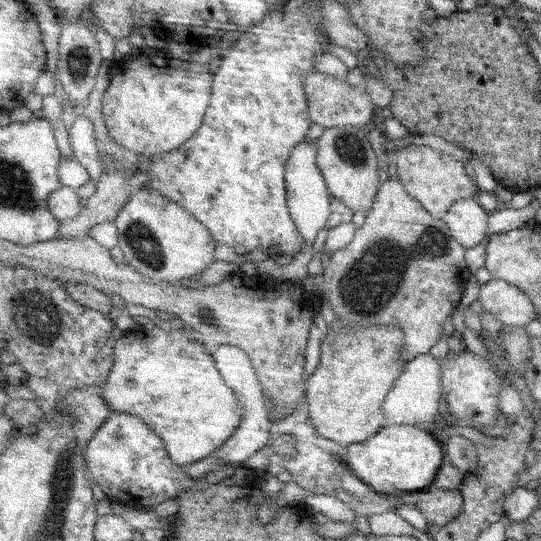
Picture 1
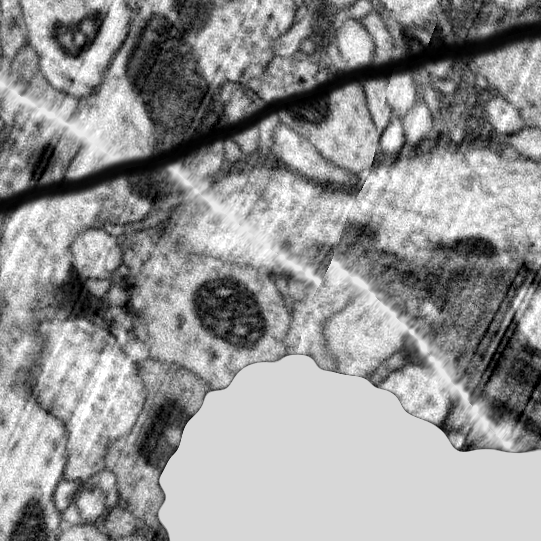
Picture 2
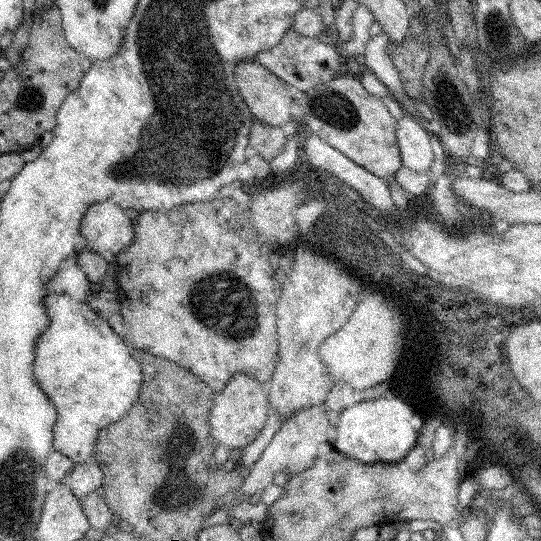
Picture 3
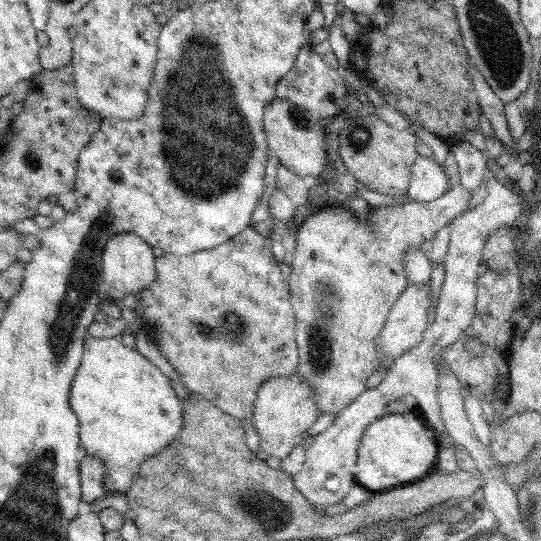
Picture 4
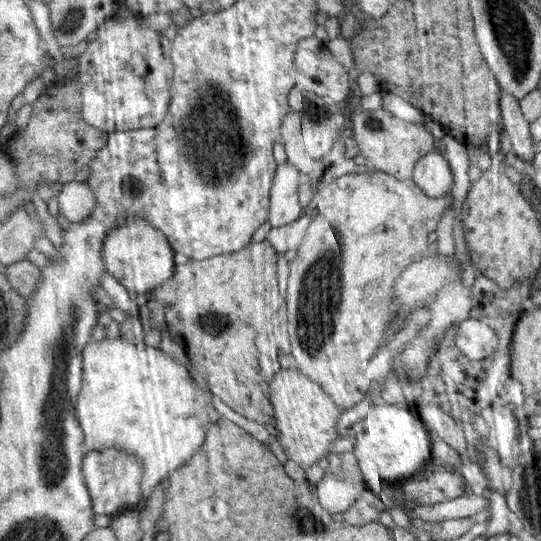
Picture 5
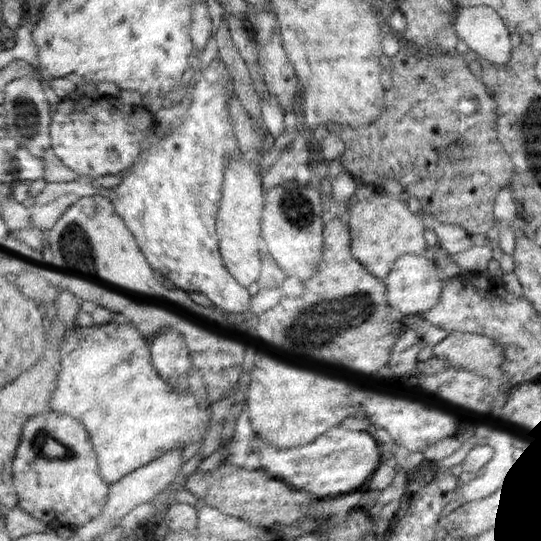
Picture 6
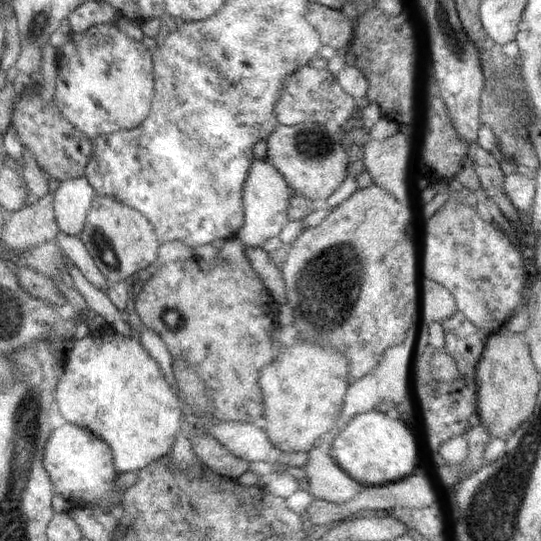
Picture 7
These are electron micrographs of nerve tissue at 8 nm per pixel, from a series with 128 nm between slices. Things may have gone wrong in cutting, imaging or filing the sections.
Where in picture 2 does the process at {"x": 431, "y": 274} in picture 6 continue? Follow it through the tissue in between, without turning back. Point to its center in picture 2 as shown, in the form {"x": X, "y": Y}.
{"x": 398, "y": 82}

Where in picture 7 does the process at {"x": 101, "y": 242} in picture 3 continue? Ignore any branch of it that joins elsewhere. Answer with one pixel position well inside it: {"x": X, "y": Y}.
{"x": 121, "y": 241}

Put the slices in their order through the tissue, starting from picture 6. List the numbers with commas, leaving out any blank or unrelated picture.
6, 1, 7, 5, 4, 3, 2

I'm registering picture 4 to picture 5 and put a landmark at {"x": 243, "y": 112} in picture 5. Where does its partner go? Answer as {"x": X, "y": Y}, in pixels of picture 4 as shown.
{"x": 236, "y": 109}

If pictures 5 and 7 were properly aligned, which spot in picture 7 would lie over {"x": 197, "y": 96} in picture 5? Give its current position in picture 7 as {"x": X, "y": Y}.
{"x": 170, "y": 95}

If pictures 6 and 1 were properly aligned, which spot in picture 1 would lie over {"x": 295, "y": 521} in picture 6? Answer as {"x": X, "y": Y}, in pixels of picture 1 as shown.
{"x": 359, "y": 506}

